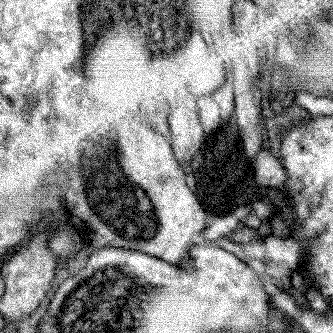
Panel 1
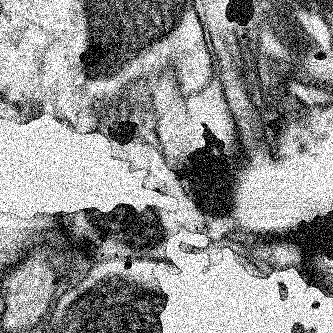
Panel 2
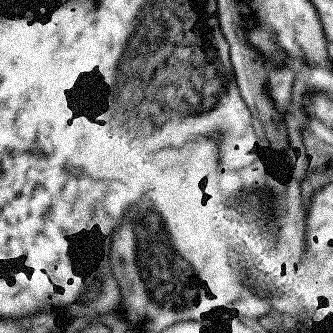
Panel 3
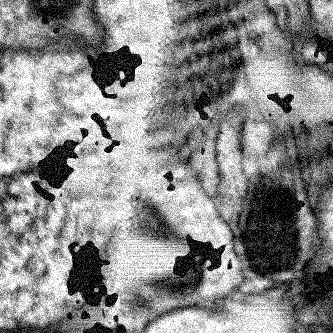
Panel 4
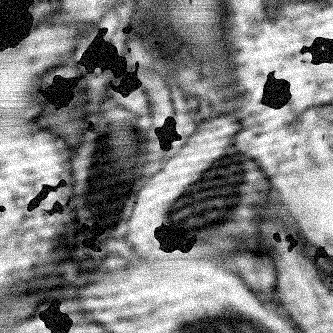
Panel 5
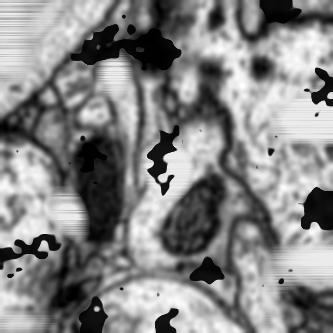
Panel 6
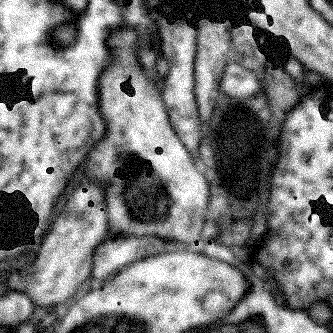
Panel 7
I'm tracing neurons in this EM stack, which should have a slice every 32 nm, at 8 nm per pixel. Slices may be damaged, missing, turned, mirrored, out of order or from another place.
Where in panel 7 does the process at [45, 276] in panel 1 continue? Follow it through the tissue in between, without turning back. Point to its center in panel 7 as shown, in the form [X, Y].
[65, 262]

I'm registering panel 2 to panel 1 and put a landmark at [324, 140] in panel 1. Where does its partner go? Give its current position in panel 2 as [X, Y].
[324, 136]

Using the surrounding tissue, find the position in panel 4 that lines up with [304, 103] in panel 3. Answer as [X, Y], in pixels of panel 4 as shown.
[298, 80]

